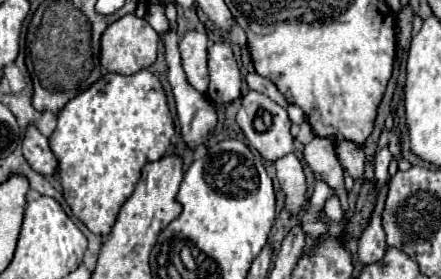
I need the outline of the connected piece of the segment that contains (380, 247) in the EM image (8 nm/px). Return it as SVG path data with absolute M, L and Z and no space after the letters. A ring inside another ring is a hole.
M388 181L378 193L378 201L376 201L370 225L364 229L364 233L360 235L360 241L358 241L358 257L360 257L362 263L376 263L386 253L388 245L386 245L382 221L380 221L380 213L384 211L384 197L386 197L386 193L388 193Z

